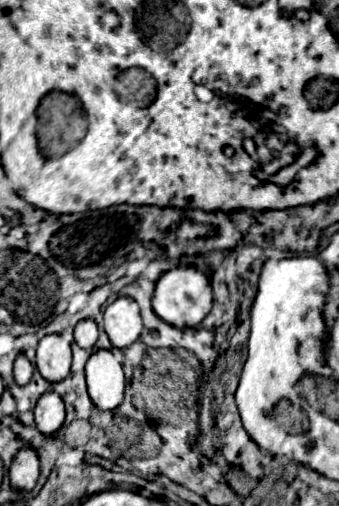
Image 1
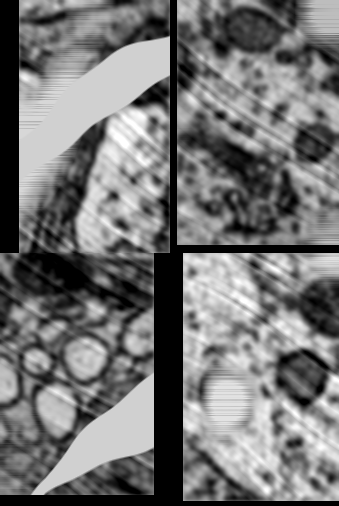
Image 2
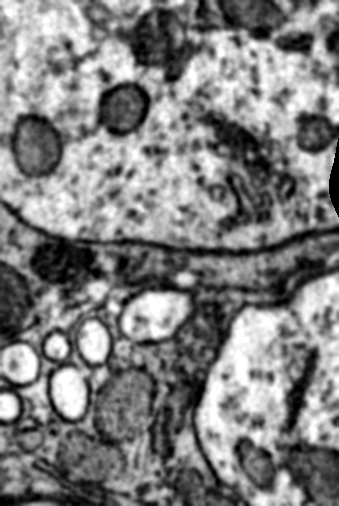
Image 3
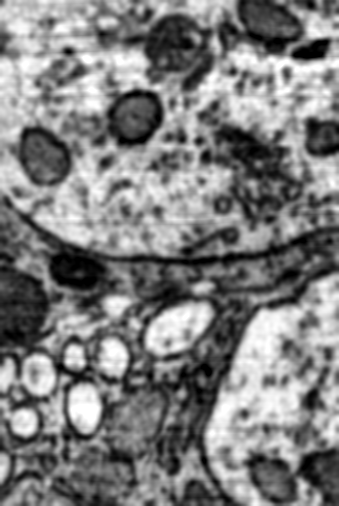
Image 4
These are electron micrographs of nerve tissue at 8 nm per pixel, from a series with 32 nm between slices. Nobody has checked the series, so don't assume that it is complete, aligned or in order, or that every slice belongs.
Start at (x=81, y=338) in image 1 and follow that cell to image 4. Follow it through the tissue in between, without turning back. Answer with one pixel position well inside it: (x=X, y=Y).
(x=75, y=360)

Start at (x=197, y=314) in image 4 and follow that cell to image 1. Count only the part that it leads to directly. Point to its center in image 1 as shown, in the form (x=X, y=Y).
(x=184, y=297)

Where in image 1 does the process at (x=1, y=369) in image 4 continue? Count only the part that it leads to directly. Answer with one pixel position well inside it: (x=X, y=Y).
(x=23, y=372)

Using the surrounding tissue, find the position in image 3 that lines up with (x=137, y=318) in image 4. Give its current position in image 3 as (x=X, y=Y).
(x=116, y=300)

